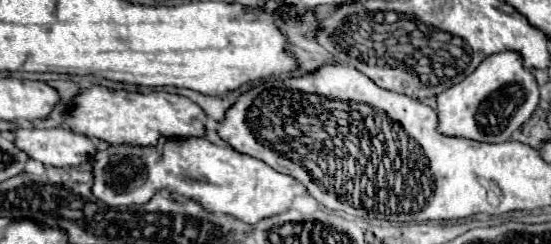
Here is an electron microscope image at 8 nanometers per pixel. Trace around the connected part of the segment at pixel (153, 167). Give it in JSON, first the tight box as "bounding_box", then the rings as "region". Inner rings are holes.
{"bounding_box":[91,138,307,224],"region":[[[165,138],[161,156],[159,148],[115,144],[95,152],[91,160],[95,198],[107,206],[145,204],[161,188],[169,188],[211,214],[227,214],[255,224],[291,208],[297,194],[307,194],[305,188],[287,174],[281,174],[265,162],[245,156],[231,146],[217,146],[205,138]]]}

